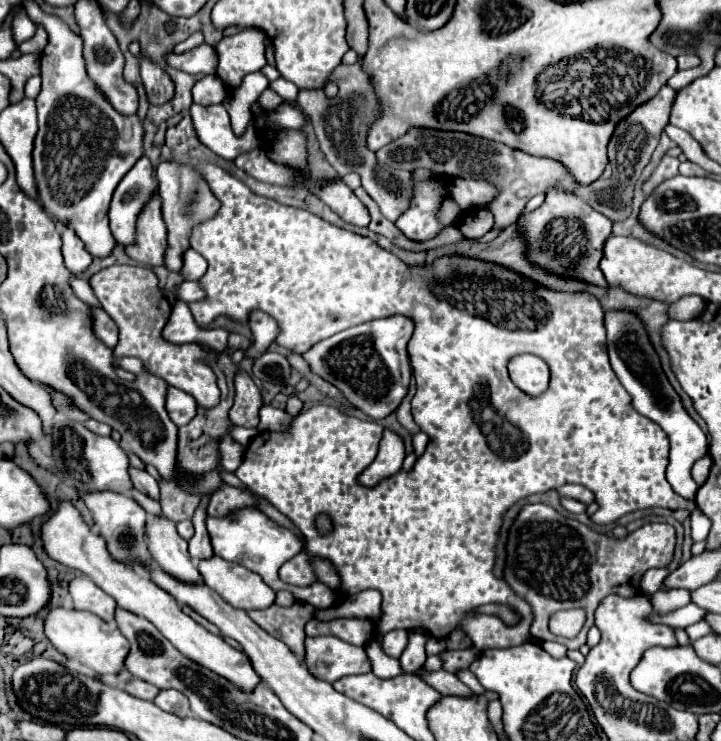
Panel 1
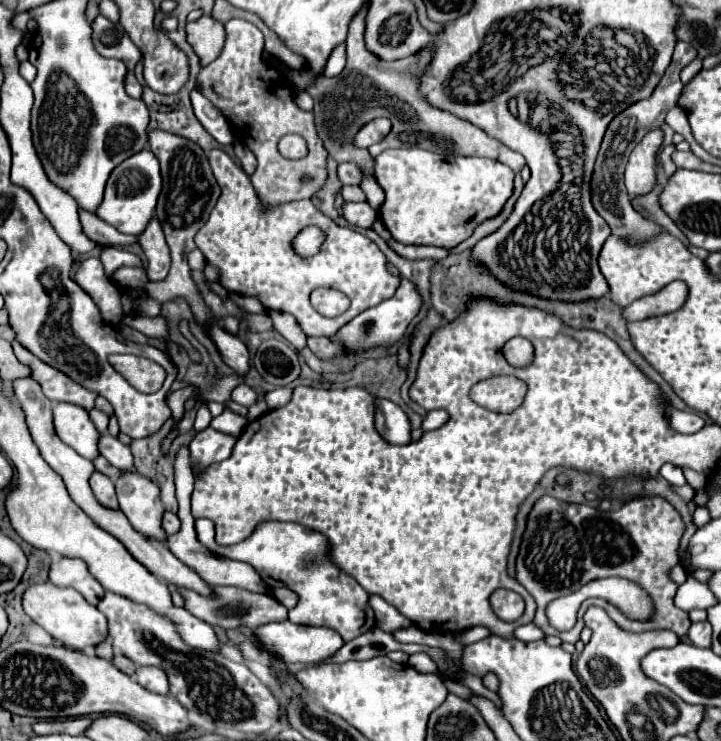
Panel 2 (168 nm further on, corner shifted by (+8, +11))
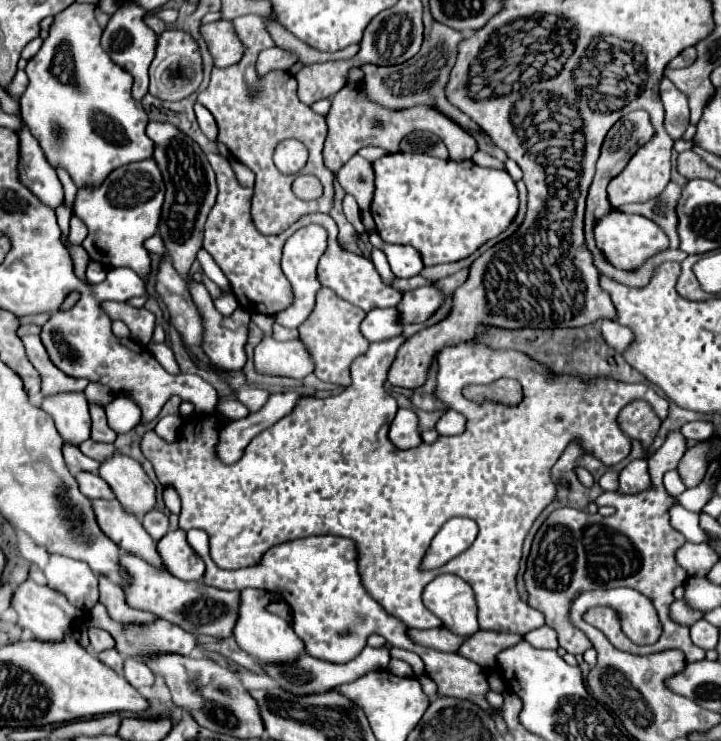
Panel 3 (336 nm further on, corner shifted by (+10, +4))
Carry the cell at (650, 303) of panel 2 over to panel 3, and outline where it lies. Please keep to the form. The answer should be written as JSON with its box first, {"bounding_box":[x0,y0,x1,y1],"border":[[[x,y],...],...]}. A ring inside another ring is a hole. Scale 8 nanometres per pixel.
{"bounding_box":[598,320,634,354],"border":[[[602,320],[598,324],[598,330],[600,330],[604,342],[610,344],[610,348],[614,348],[620,354],[634,342],[634,340],[622,340],[622,338],[632,338],[632,332],[630,332],[630,328],[620,326],[616,320]]]}

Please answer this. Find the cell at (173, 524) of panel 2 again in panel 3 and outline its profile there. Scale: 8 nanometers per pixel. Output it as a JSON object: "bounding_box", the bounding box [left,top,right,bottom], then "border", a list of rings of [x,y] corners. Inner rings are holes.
{"bounding_box":[142,510,168,542],"border":[[[160,510],[146,512],[146,516],[142,518],[142,524],[154,542],[158,542],[168,532],[168,518]]]}

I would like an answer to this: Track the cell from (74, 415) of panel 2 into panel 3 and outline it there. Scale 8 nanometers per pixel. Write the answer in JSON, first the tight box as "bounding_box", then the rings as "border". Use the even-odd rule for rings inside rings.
{"bounding_box":[40,392,90,446],"border":[[[58,392],[44,396],[40,408],[54,418],[64,442],[78,446],[82,440],[90,438],[90,414],[84,392]]]}

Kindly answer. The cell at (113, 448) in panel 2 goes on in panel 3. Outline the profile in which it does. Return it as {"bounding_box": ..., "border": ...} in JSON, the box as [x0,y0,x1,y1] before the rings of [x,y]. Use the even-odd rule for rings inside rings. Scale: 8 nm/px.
{"bounding_box":[78,440,116,462],"border":[[[84,440],[80,446],[78,446],[80,450],[82,450],[82,454],[86,454],[86,456],[90,456],[92,460],[96,460],[96,462],[102,462],[102,460],[106,460],[106,456],[110,456],[110,452],[114,452],[116,448],[114,448],[114,444],[104,444],[104,442],[94,442],[94,440]]]}

